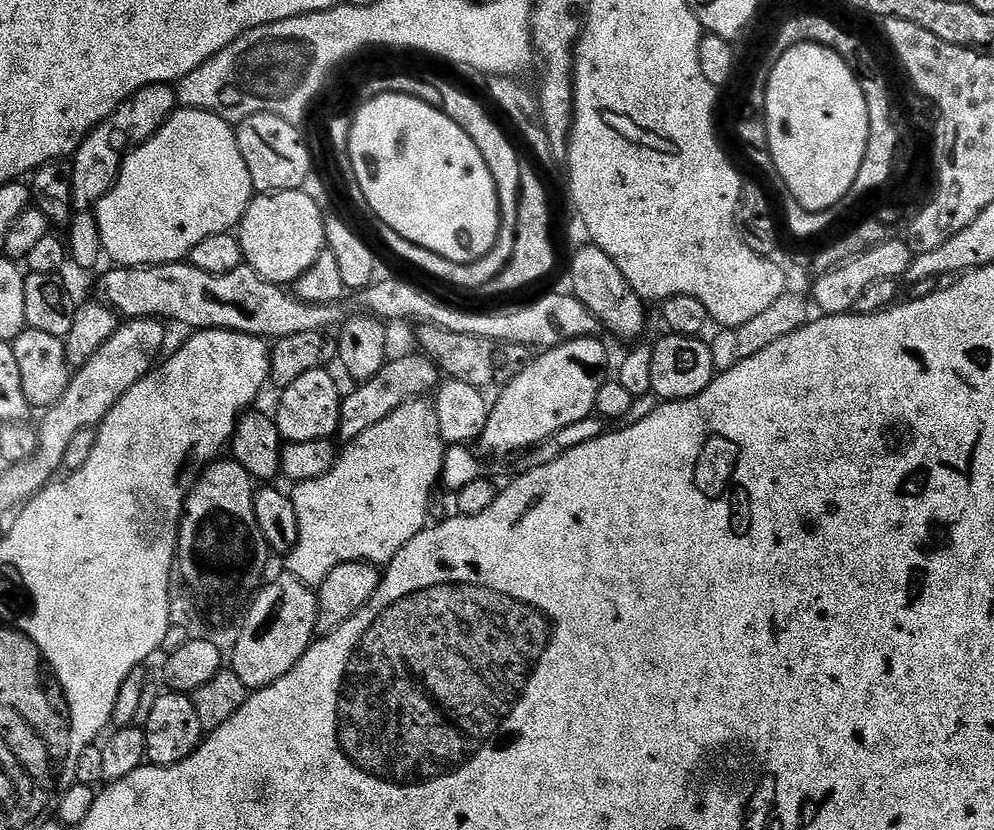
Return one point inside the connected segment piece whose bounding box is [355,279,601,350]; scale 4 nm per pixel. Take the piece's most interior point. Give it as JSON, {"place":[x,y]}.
{"place":[553,320]}

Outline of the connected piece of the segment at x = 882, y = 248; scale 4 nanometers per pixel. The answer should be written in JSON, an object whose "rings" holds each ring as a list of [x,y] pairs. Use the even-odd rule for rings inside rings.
{"rings":[[[889,238],[886,243],[866,250],[861,256],[854,256],[828,272],[819,273],[815,277],[816,285],[812,288],[812,296],[816,299],[817,306],[821,308],[819,311],[829,316],[851,313],[855,309],[858,298],[862,298],[862,290],[866,290],[866,286],[874,286],[874,282],[879,280],[899,281],[904,278],[913,257],[912,249],[903,239]]]}

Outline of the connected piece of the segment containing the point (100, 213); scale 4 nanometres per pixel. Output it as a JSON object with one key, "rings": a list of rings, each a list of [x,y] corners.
{"rings":[[[180,108],[145,144],[129,151],[116,185],[96,203],[94,211],[105,257],[122,268],[146,268],[183,261],[210,234],[233,231],[253,199],[250,170],[246,170],[246,158],[238,150],[236,128],[212,112]]]}

